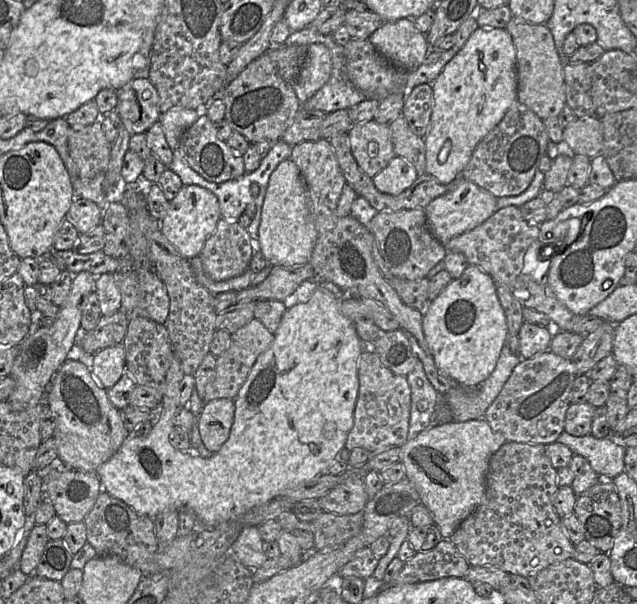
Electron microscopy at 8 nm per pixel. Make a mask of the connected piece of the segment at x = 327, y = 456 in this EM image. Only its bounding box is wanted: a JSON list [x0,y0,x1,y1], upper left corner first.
[96,283,364,527]

